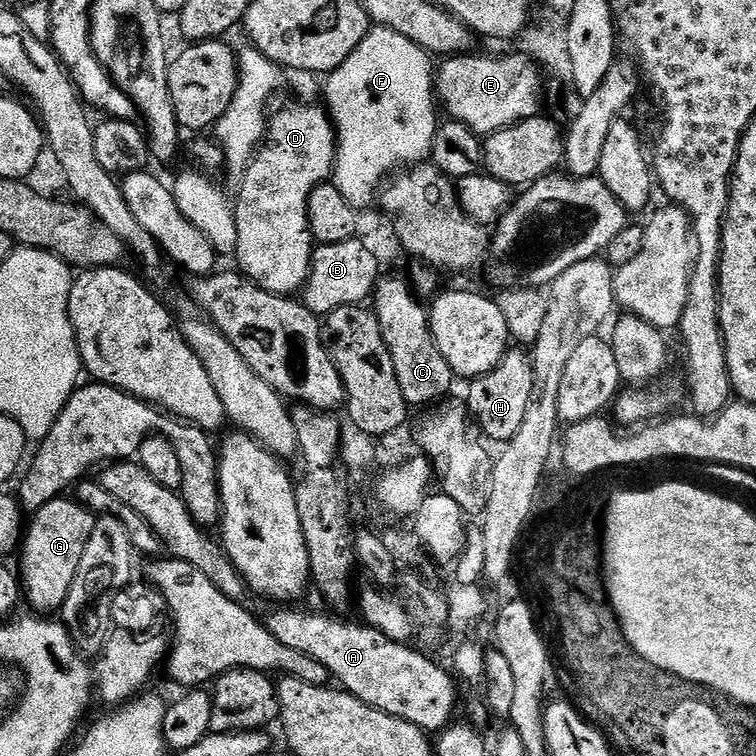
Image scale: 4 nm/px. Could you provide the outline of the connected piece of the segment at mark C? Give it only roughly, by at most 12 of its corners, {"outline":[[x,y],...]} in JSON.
{"outline":[[396,276],[376,282],[374,311],[410,406],[454,383],[430,312]]}

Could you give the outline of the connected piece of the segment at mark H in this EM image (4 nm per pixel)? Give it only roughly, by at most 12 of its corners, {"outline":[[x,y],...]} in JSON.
{"outline":[[509,347],[467,387],[466,403],[489,441],[507,442],[534,391],[531,355]]}

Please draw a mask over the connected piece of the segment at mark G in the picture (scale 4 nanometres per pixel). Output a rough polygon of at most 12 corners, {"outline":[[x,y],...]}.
{"outline":[[79,499],[31,517],[18,576],[40,614],[63,609],[97,521]]}

